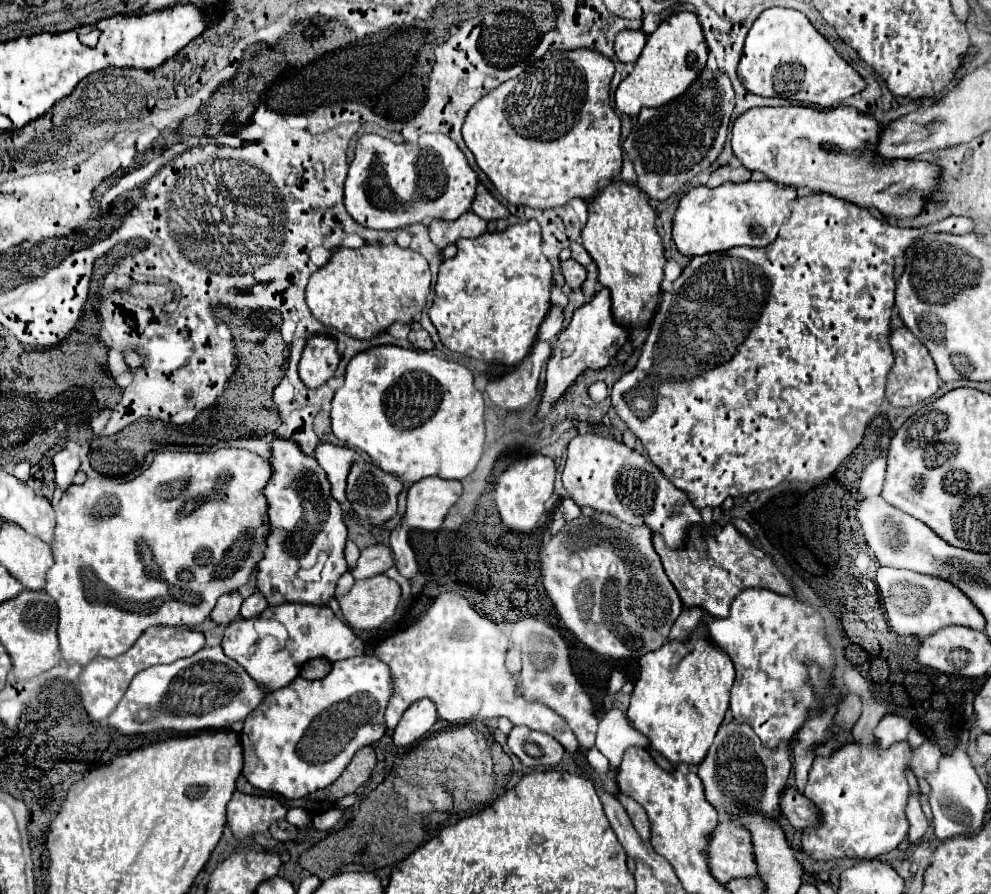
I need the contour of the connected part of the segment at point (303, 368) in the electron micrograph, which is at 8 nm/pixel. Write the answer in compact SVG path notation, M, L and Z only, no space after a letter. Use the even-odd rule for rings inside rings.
M312 336L302 352L298 372L308 388L318 388L334 376L338 362L340 354L336 350L336 340L330 336Z

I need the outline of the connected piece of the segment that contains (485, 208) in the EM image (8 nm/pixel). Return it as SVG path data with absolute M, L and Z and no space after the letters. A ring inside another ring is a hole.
M490 192L478 194L474 198L472 212L478 214L480 218L484 218L484 220L498 220L498 218L506 218L508 216L508 210Z

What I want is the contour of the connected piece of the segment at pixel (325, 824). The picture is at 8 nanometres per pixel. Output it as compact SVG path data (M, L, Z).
M330 808L330 810L314 816L314 818L312 818L312 826L314 826L316 830L326 832L326 830L332 830L332 828L338 824L340 818L342 818L342 812L336 810L336 808Z

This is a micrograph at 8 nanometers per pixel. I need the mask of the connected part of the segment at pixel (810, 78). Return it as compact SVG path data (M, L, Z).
M768 8L756 18L756 22L752 24L746 36L744 52L738 64L738 78L744 84L744 88L756 96L780 96L786 100L810 102L820 108L832 108L838 102L866 88L866 82L862 80L862 76L838 56L832 44L810 24L810 20L802 12L792 8Z

